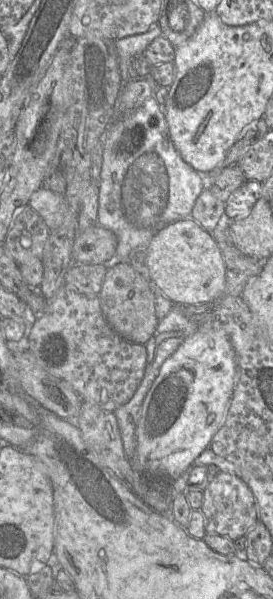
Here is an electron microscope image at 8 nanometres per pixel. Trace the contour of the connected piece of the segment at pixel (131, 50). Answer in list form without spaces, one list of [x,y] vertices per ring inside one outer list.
[[[157,23],[145,33],[124,37],[115,41],[119,61],[122,65],[120,74],[124,84],[130,81],[128,76],[128,64],[131,58],[143,56],[146,48],[160,35],[162,35],[162,33],[159,23]]]

